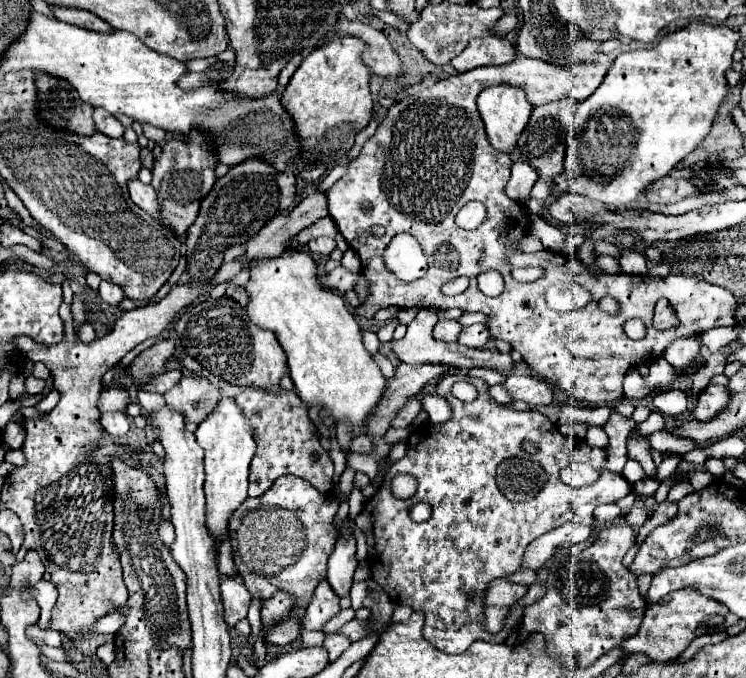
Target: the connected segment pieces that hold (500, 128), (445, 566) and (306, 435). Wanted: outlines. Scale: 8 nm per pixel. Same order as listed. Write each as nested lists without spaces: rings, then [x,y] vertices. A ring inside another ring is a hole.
[[[497,84],[497,86],[491,86],[491,88],[487,88],[487,90],[483,90],[479,94],[479,98],[477,98],[477,110],[479,110],[481,120],[485,124],[485,132],[487,132],[489,142],[499,152],[507,152],[509,154],[515,148],[517,138],[523,132],[525,124],[529,122],[533,106],[525,98],[525,90],[509,86],[509,84]]]
[[[463,374],[445,376],[435,392],[449,400],[453,408],[451,420],[445,424],[423,424],[409,436],[407,454],[389,468],[379,492],[365,502],[365,508],[355,518],[355,524],[367,536],[371,578],[393,602],[423,612],[423,636],[449,654],[465,652],[477,638],[493,644],[506,642],[505,636],[509,637],[514,628],[520,627],[524,608],[545,594],[541,582],[531,584],[527,594],[513,607],[518,607],[518,613],[508,614],[501,632],[491,634],[485,630],[483,590],[487,590],[487,584],[495,578],[507,578],[509,574],[523,570],[525,548],[535,538],[565,522],[591,526],[595,506],[617,502],[633,490],[621,474],[607,468],[601,468],[597,482],[591,486],[573,488],[565,484],[561,480],[561,470],[569,466],[577,440],[563,434],[557,424],[537,410],[517,412],[497,404],[487,394],[487,388],[489,386],[479,378]],[[459,380],[471,382],[477,388],[479,396],[473,402],[463,402],[451,394],[451,386]],[[471,412],[479,418],[471,420]],[[525,440],[537,444],[535,454],[523,450]],[[511,456],[529,456],[531,460],[541,462],[547,472],[549,482],[533,500],[509,501],[495,484],[497,464]],[[393,474],[415,476],[417,492],[407,500],[395,498],[391,492]],[[417,500],[429,502],[433,508],[427,522],[413,522],[409,518],[407,510]],[[467,592],[475,592],[475,596],[469,598]]]
[[[247,388],[239,396],[235,396],[235,400],[249,416],[257,442],[257,452],[253,456],[249,472],[249,496],[265,494],[279,476],[289,476],[289,474],[311,482],[321,492],[329,492],[333,488],[331,484],[333,460],[321,446],[317,428],[311,422],[307,408],[293,390],[279,388],[275,392],[269,392],[269,390]]]

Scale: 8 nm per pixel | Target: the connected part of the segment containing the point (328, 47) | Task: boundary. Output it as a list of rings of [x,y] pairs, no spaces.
[[[333,36],[307,56],[289,80],[281,102],[293,116],[301,136],[303,154],[297,170],[305,180],[319,180],[337,160],[355,144],[355,134],[373,118],[373,96],[369,88],[371,72],[363,64],[361,54],[367,44],[357,36]]]

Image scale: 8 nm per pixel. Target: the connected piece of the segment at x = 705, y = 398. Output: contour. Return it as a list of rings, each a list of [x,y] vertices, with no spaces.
[[[709,384],[699,396],[697,396],[697,404],[691,410],[691,416],[695,420],[709,420],[713,418],[717,412],[721,412],[725,408],[729,400],[729,390],[727,386],[715,386]]]

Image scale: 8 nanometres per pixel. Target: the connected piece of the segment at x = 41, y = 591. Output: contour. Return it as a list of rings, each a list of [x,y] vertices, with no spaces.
[[[37,582],[33,588],[37,588],[37,602],[41,606],[41,616],[39,616],[39,626],[41,628],[47,628],[49,626],[49,620],[51,620],[51,608],[55,606],[55,600],[57,600],[57,588],[51,584],[51,582]]]

